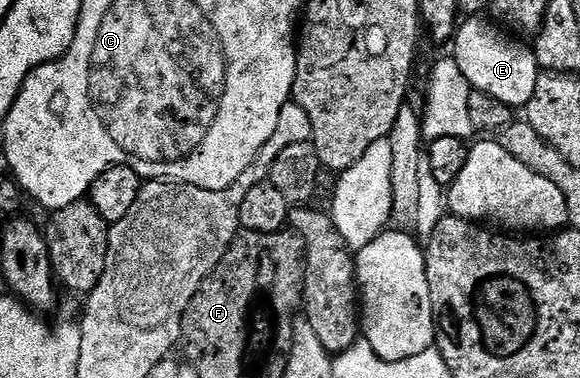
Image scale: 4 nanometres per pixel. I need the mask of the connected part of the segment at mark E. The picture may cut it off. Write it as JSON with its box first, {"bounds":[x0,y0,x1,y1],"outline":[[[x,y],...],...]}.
{"bounds":[453,16,541,109],"outline":[[[470,16],[459,25],[453,40],[453,57],[474,90],[489,93],[513,109],[524,108],[532,99],[541,74],[534,50],[494,22],[485,20],[482,16]]]}

